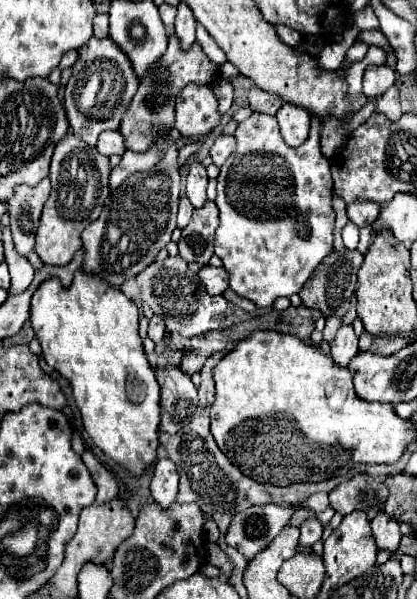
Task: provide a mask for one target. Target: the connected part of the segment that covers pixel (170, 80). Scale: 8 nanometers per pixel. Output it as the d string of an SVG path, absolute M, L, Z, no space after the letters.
M176 35L168 37L168 49L166 53L150 67L148 75L140 79L140 87L122 117L122 127L118 129L124 139L126 147L132 151L148 151L156 139L164 137L166 133L172 131L174 127L174 103L176 95L190 83L200 83L200 85L214 85L220 77L220 67L208 59L208 55L202 51L200 43L194 43L188 49L182 49L180 39Z

